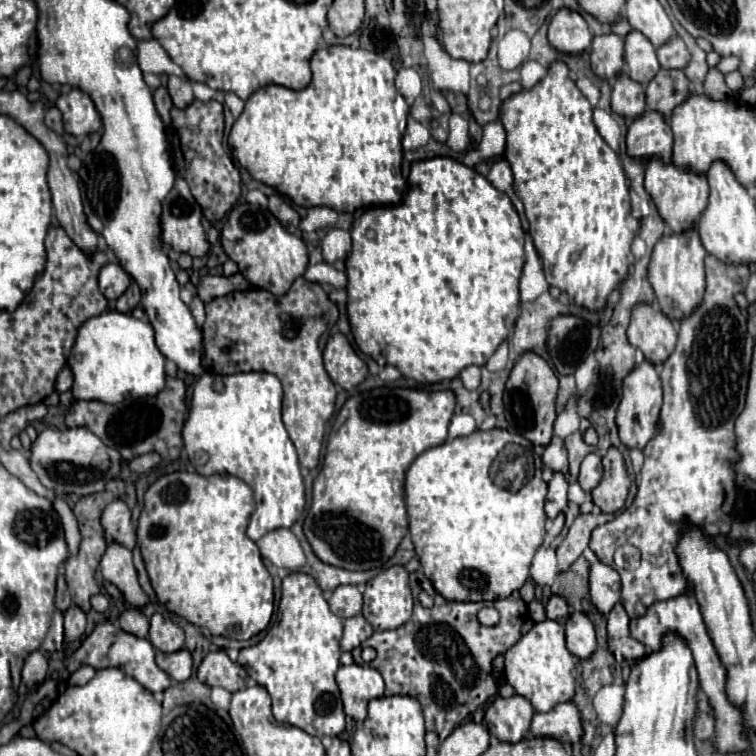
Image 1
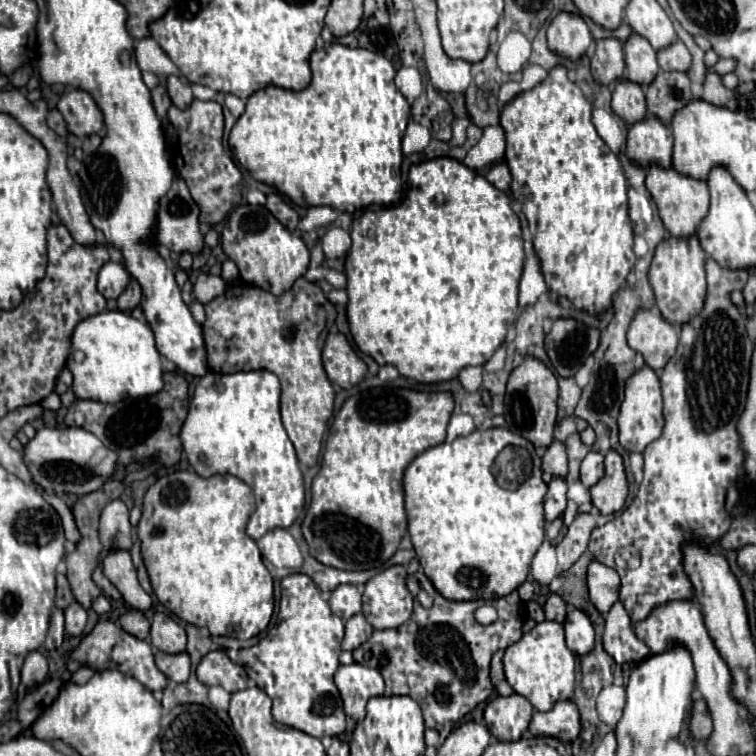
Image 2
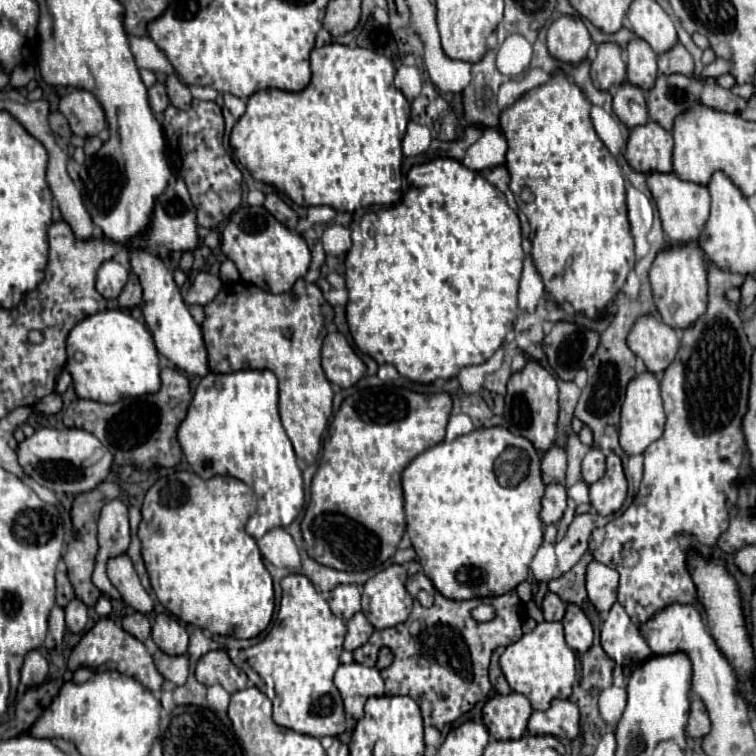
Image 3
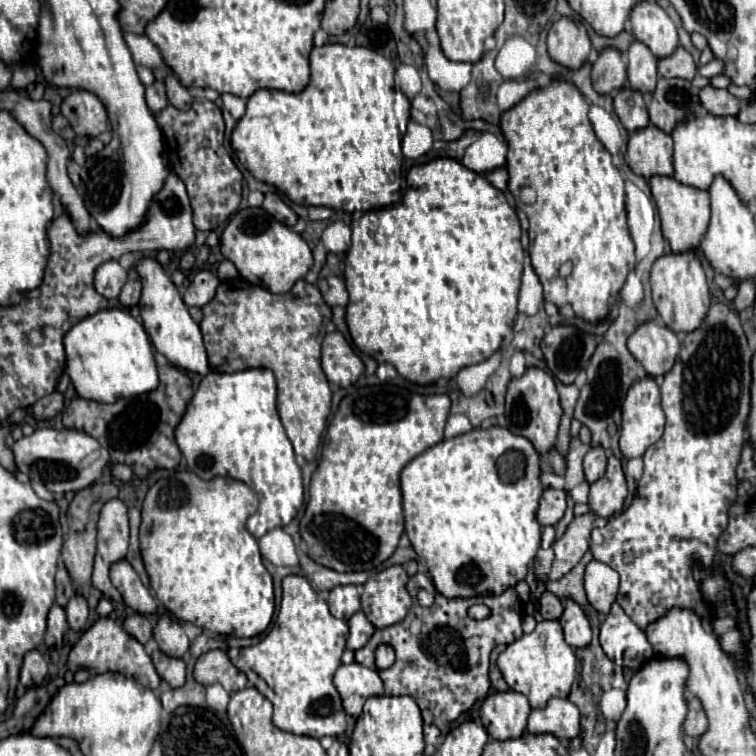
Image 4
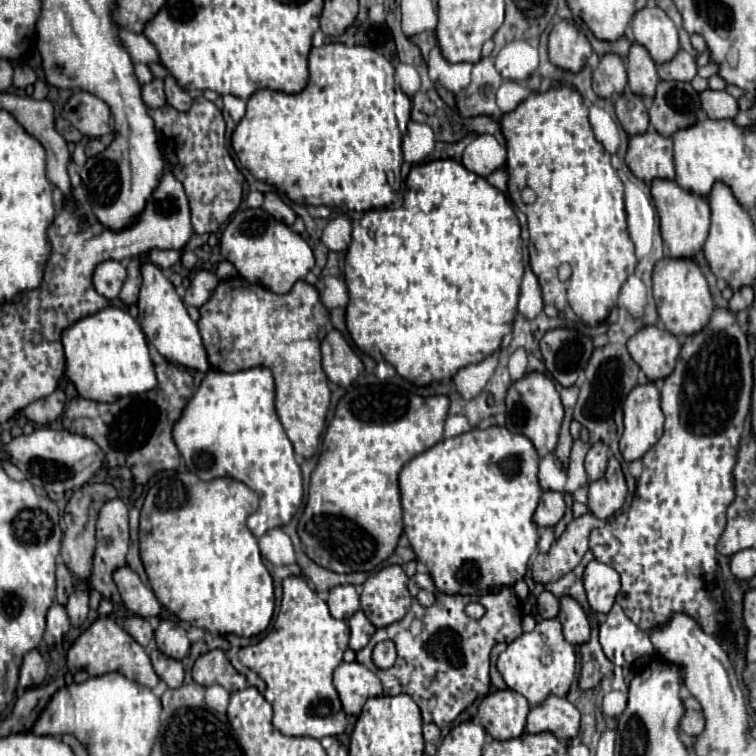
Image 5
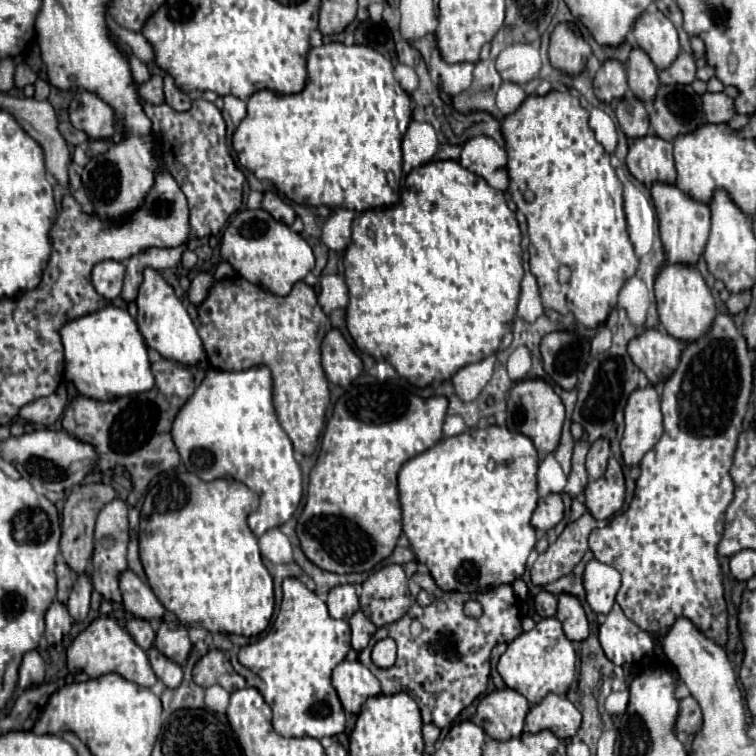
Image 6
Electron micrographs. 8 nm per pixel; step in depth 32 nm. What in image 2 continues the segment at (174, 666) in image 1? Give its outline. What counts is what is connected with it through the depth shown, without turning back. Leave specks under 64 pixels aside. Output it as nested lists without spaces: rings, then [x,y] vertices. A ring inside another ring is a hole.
[[[156,652],[156,666],[162,674],[166,674],[168,680],[176,682],[176,684],[184,684],[190,676],[190,656],[186,652],[182,654],[164,654],[164,652]]]

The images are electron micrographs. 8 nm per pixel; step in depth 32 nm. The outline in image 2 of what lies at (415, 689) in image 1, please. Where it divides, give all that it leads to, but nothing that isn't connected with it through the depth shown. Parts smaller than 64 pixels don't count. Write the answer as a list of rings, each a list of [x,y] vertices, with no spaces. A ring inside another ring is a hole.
[[[416,572],[408,578],[408,588],[416,596],[418,590],[426,590],[428,594],[434,594],[434,606],[424,610],[416,604],[414,622],[418,622],[420,630],[416,634],[408,632],[408,624],[402,624],[400,628],[390,630],[374,630],[372,638],[364,642],[364,646],[356,648],[354,660],[358,664],[366,662],[368,666],[378,668],[378,660],[382,654],[390,658],[390,664],[380,668],[380,674],[386,682],[386,696],[406,694],[414,698],[424,714],[424,722],[428,728],[434,728],[440,732],[442,738],[446,738],[452,730],[452,726],[468,712],[472,712],[478,702],[484,702],[492,692],[494,686],[490,682],[490,658],[498,648],[508,648],[510,644],[518,642],[522,638],[522,600],[518,592],[510,592],[508,596],[486,600],[486,604],[494,604],[498,610],[498,620],[492,624],[478,624],[472,616],[472,612],[482,606],[482,600],[470,600],[470,602],[454,602],[440,596],[432,582],[424,576],[424,572]],[[372,652],[372,658],[366,660],[364,654]]]

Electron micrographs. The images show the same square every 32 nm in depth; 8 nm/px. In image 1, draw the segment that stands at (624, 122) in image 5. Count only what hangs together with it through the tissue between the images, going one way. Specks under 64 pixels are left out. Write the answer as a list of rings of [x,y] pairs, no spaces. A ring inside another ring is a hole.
[[[620,74],[616,78],[616,84],[612,88],[612,110],[626,120],[640,118],[646,110],[646,100],[644,100],[644,86],[630,80],[628,76]]]

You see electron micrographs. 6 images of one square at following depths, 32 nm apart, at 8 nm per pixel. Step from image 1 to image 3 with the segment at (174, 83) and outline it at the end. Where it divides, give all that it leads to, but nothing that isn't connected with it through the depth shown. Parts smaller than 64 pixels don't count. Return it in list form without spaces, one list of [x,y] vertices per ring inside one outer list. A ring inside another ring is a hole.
[[[170,74],[166,78],[166,90],[172,106],[180,110],[188,110],[188,106],[192,104],[192,94],[190,94],[190,88],[176,74]]]

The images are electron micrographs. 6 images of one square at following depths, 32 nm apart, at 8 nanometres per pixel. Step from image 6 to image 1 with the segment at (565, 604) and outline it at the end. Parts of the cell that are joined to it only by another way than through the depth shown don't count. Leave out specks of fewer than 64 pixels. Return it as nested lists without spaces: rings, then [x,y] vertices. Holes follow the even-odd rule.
[[[570,614],[566,622],[566,646],[580,660],[588,658],[596,650],[594,626],[586,614]]]

